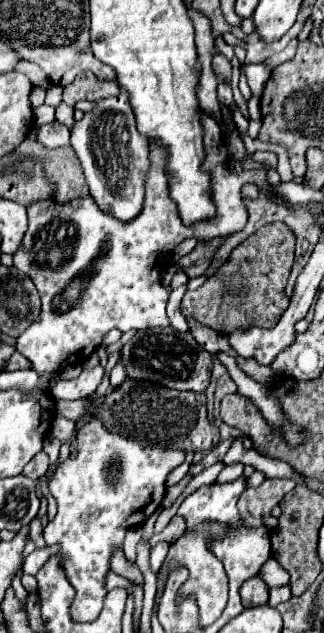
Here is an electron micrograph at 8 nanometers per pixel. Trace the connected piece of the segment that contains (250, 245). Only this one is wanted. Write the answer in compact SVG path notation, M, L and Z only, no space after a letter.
M284 223L263 226L232 250L230 258L202 288L184 294L180 306L182 314L192 316L202 326L226 334L236 328L251 328L256 323L261 328L274 328L288 308L284 288L294 262L294 244L296 236Z

